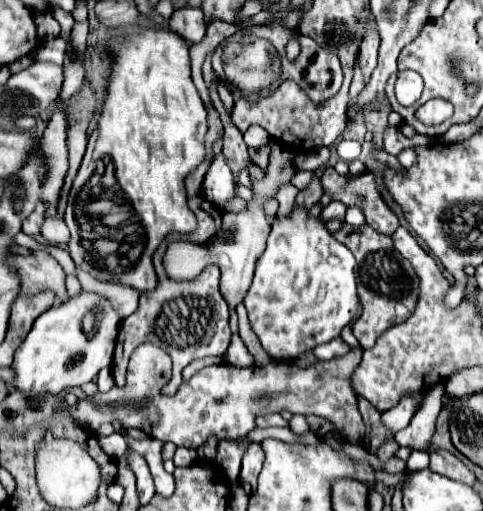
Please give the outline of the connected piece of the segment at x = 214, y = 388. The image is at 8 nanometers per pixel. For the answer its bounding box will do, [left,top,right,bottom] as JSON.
[70,343,364,449]

